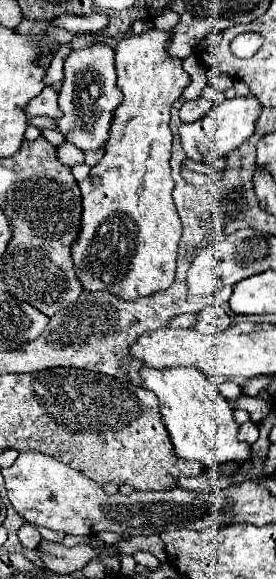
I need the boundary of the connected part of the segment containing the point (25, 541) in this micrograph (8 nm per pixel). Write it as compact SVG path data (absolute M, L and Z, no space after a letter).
M23 524L19 528L19 540L21 540L21 544L25 548L35 548L39 544L41 536L39 536L39 532L37 532L37 528L33 524Z

